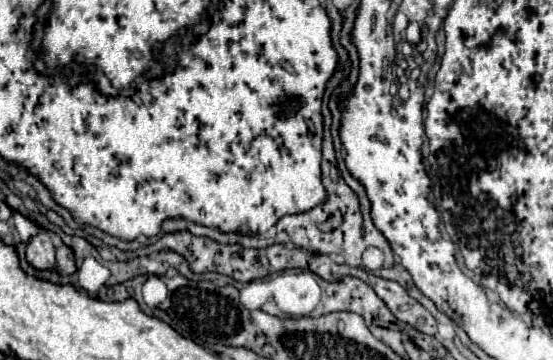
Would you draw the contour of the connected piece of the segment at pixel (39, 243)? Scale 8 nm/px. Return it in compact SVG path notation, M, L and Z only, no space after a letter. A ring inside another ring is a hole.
M47 232L37 234L27 244L27 262L35 270L51 270L55 266L55 246Z

